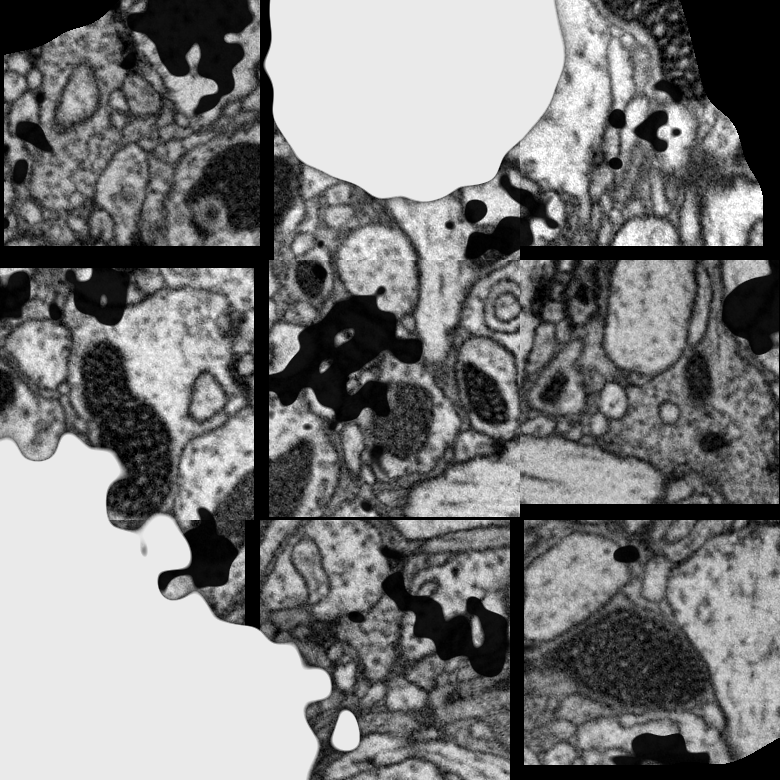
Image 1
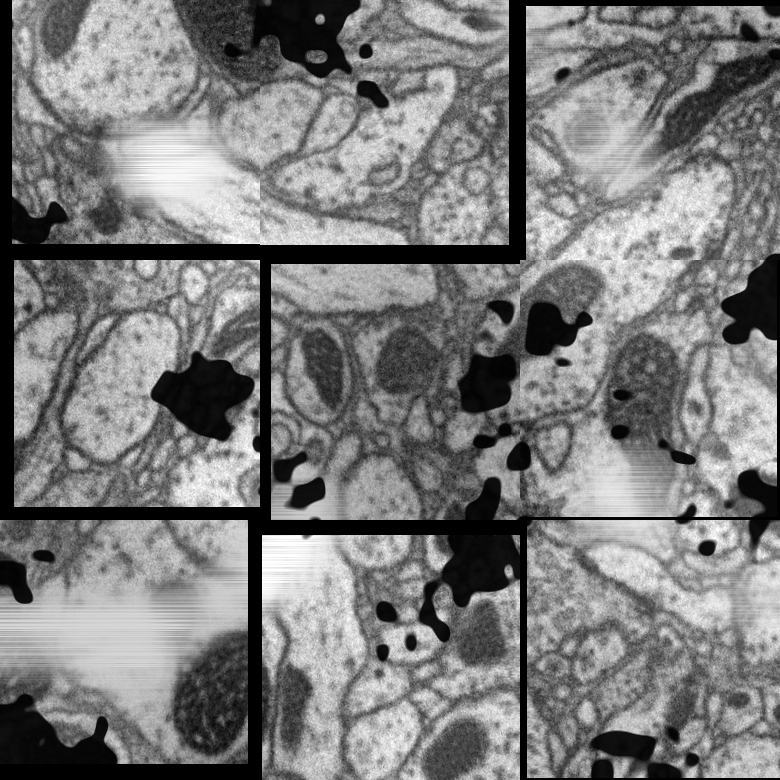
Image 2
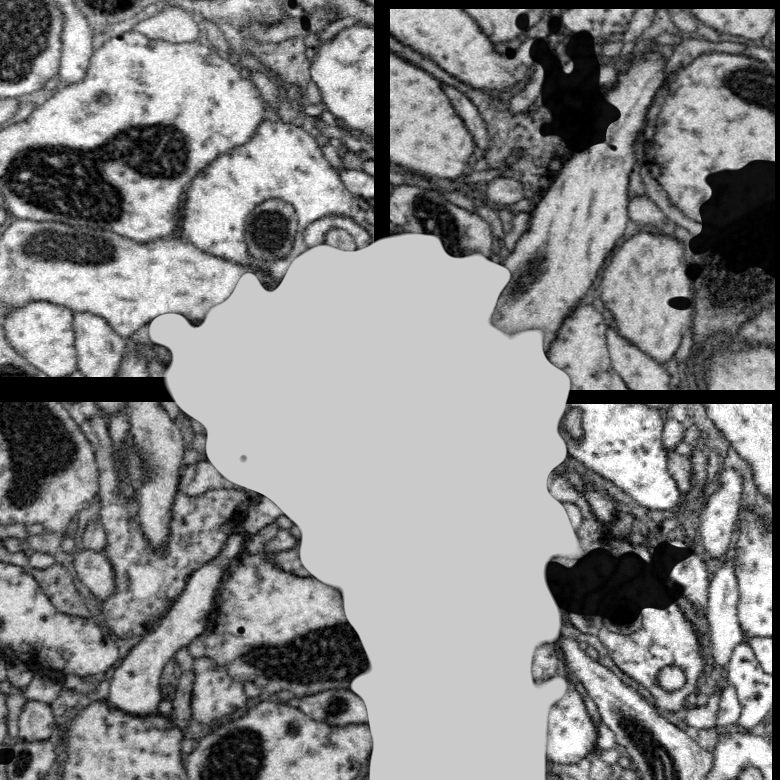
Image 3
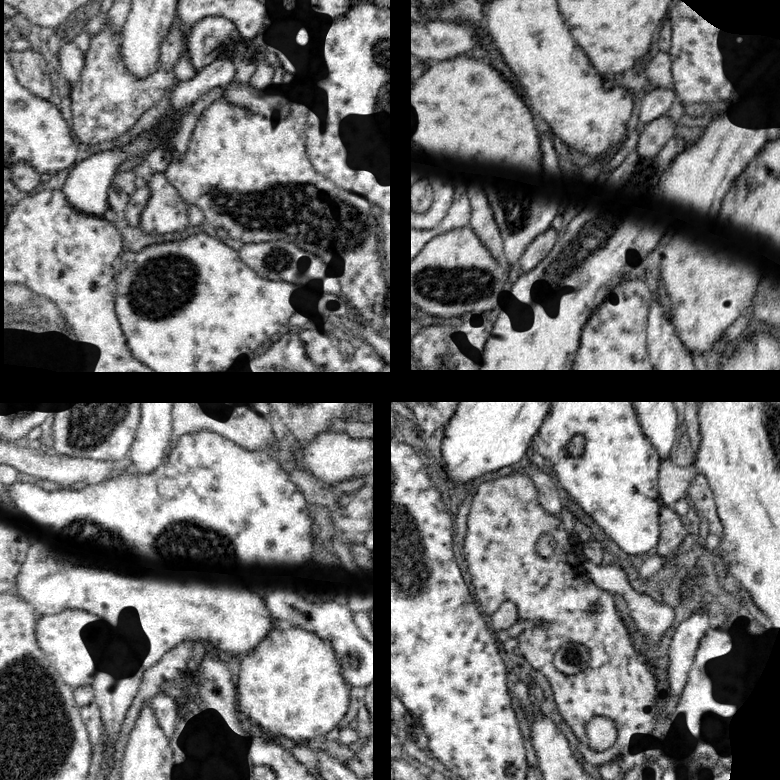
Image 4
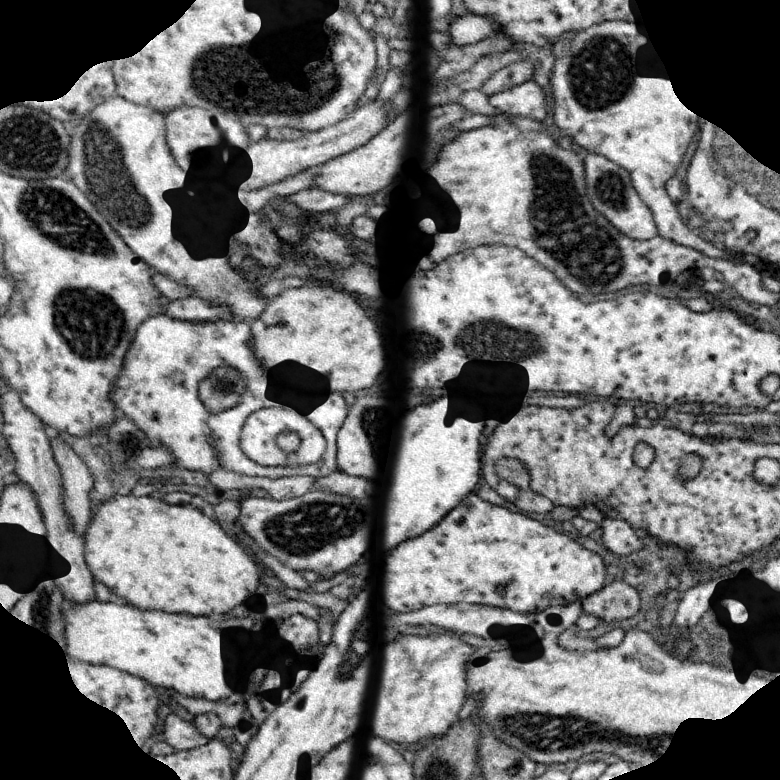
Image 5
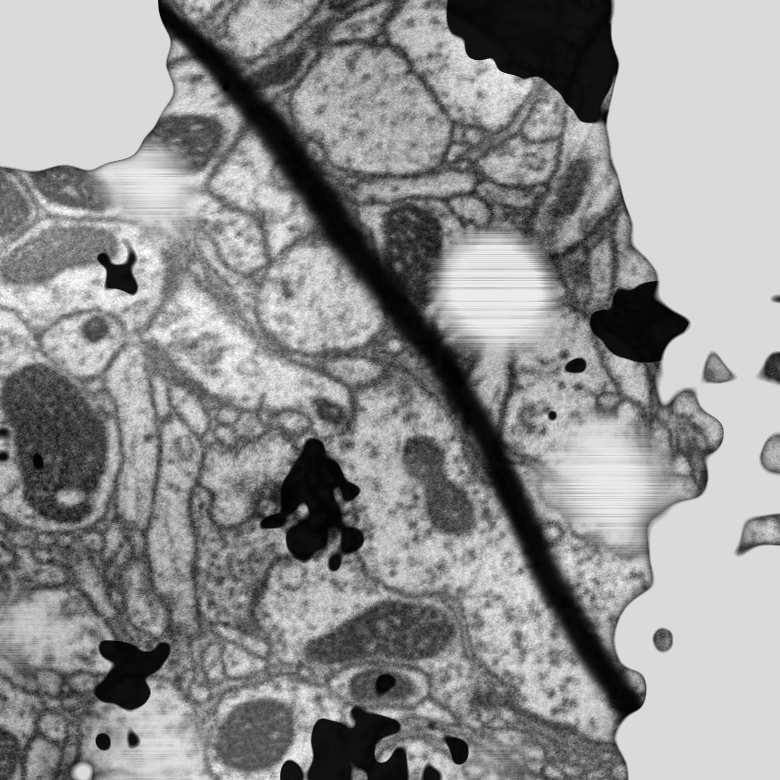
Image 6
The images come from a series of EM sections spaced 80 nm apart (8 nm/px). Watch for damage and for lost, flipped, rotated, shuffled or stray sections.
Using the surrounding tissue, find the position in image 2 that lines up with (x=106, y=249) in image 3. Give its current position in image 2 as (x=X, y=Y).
(x=291, y=682)

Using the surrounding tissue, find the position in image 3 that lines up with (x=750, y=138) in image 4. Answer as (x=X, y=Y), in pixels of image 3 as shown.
(x=658, y=60)

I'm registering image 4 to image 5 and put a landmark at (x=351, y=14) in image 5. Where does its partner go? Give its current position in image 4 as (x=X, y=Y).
(x=12, y=18)

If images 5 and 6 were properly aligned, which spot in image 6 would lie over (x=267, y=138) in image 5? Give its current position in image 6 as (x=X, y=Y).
(x=105, y=391)

